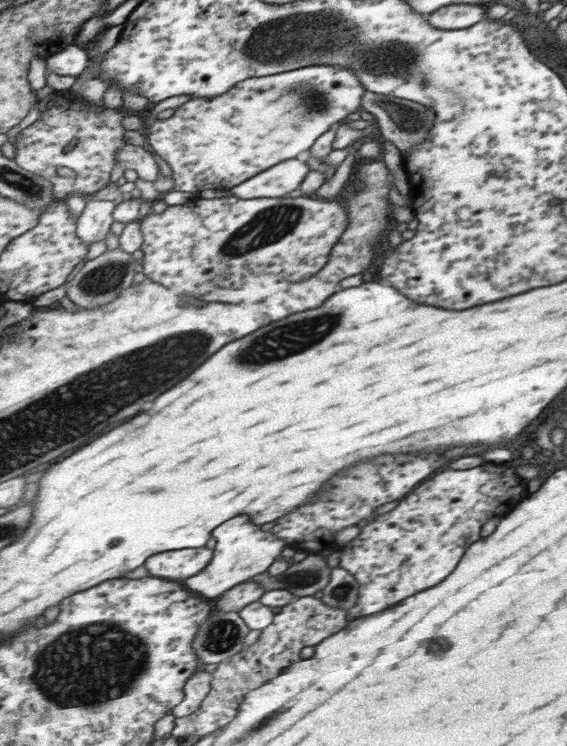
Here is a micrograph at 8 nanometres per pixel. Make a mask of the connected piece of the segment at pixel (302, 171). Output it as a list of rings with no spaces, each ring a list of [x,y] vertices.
[[[303,157],[281,162],[281,166],[272,168],[253,176],[241,186],[235,186],[231,192],[243,199],[285,198],[293,190],[299,189],[310,172],[309,164]]]

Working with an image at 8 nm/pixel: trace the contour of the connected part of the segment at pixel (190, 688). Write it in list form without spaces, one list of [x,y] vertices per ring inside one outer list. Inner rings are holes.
[[[198,670],[185,685],[185,700],[173,709],[176,719],[188,717],[201,708],[201,703],[212,690],[213,673]]]

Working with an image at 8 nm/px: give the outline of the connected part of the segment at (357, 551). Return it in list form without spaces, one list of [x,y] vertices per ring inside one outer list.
[[[481,464],[469,470],[445,470],[429,478],[429,482],[423,482],[409,494],[409,498],[403,498],[393,510],[377,516],[373,522],[365,524],[357,538],[347,542],[339,552],[338,566],[346,570],[357,580],[357,602],[353,608],[349,608],[349,616],[367,616],[379,610],[385,610],[399,600],[421,592],[425,588],[431,588],[439,584],[457,564],[463,550],[459,546],[469,546],[479,538],[479,528],[491,518],[499,518],[523,496],[523,484],[513,476],[513,472],[505,466],[495,464]]]

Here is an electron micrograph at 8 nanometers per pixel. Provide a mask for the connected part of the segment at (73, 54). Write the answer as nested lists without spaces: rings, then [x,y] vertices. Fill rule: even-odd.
[[[72,44],[65,50],[49,56],[45,62],[47,72],[55,72],[58,75],[76,79],[87,69],[89,59],[87,50],[83,46]]]

